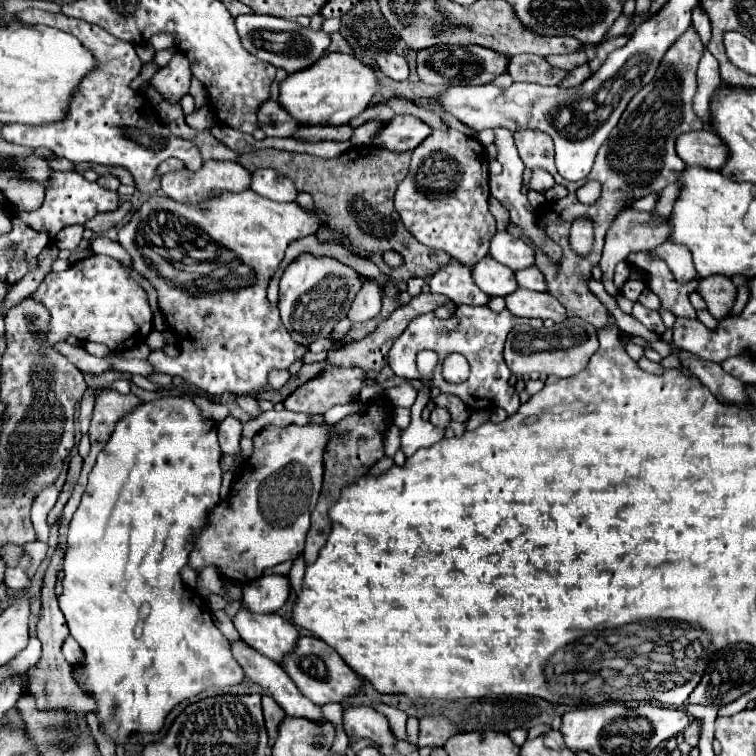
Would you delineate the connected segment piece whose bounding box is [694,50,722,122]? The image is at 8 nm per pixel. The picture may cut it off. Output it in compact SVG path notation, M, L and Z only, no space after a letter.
M704 50L704 58L700 58L700 66L698 66L698 92L694 96L694 110L704 122L708 122L708 110L710 110L708 102L716 86L720 86L720 82L722 78L718 72L718 62L716 58L712 58L708 50Z

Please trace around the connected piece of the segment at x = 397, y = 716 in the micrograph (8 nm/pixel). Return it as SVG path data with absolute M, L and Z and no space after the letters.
M374 700L374 702L372 702L372 706L374 706L380 714L384 714L384 716L388 718L388 722L390 722L390 726L392 726L394 736L396 736L396 738L400 738L400 740L406 740L406 718L408 718L408 716L406 716L400 708L388 706L388 704L380 702L380 700Z

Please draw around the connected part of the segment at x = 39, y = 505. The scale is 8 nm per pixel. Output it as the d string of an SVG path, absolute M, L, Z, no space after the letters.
M48 486L48 488L44 488L36 496L36 500L32 504L32 524L34 524L34 530L36 530L38 540L42 540L42 542L48 540L48 530L50 528L48 528L46 516L52 510L52 506L56 504L56 498L58 498L58 490L54 486Z

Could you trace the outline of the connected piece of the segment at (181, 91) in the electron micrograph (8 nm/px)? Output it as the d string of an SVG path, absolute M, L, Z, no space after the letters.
M182 52L174 54L174 58L162 66L150 80L150 84L164 94L166 100L170 102L178 102L184 94L188 94L190 88L190 80L192 80L192 70L190 70L190 62L186 60L186 56Z

